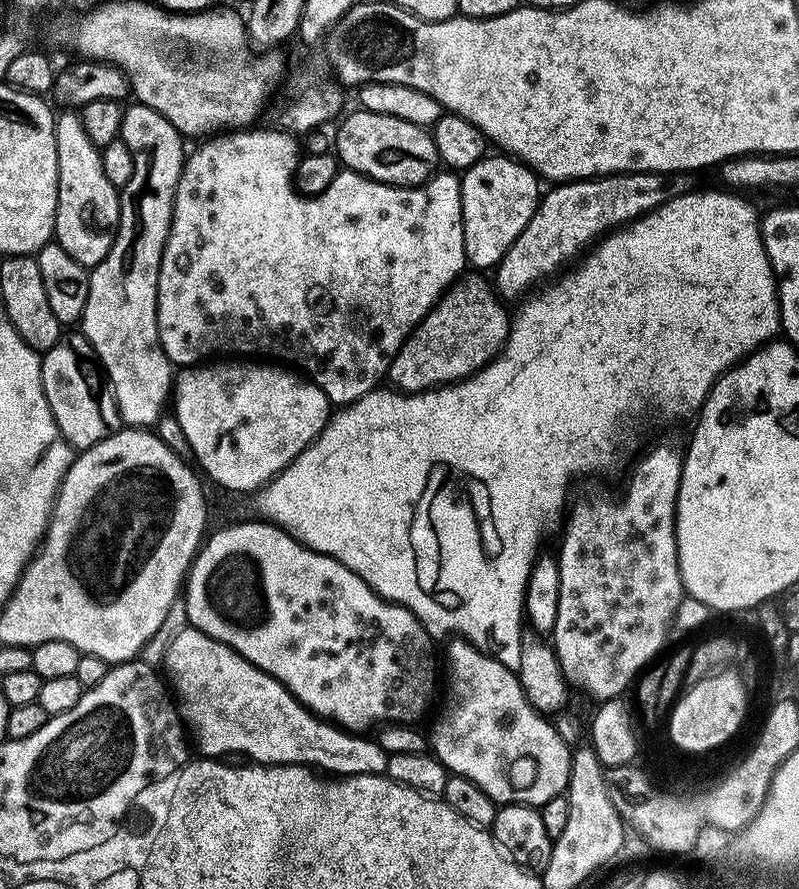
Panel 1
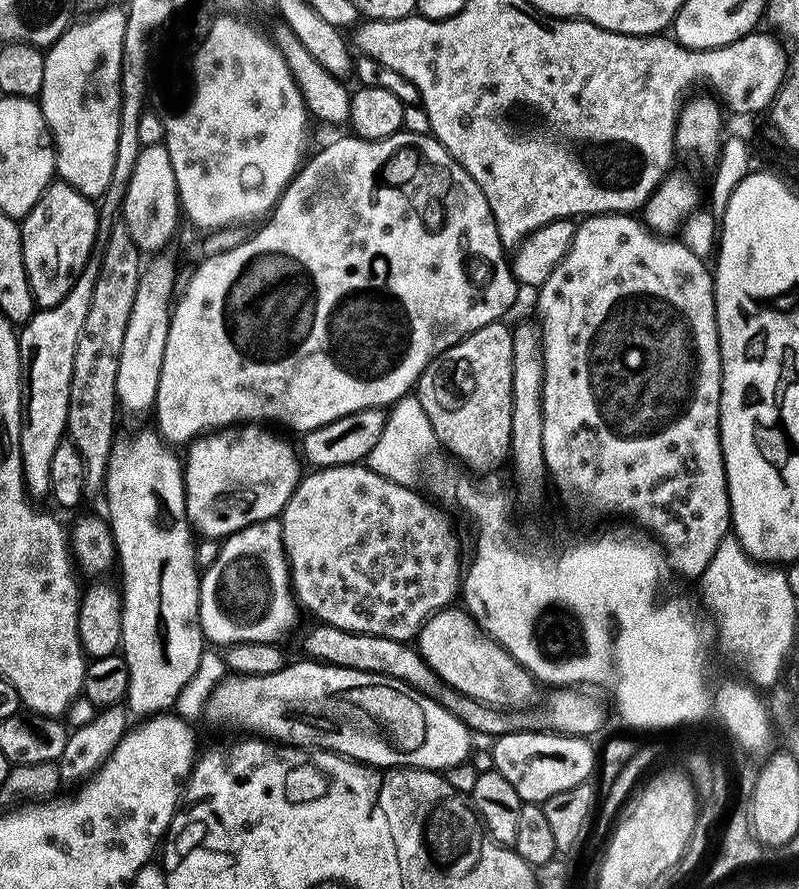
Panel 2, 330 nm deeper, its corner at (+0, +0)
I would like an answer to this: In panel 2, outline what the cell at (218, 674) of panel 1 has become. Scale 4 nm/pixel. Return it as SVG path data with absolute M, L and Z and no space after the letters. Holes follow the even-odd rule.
M313 658L301 659L286 663L277 673L261 676L225 675L209 695L207 715L212 715L220 724L241 728L244 734L259 734L281 744L349 756L377 770L428 768L432 772L443 773L471 757L473 731L438 701L422 694L415 695L403 681L382 673L335 666Z

